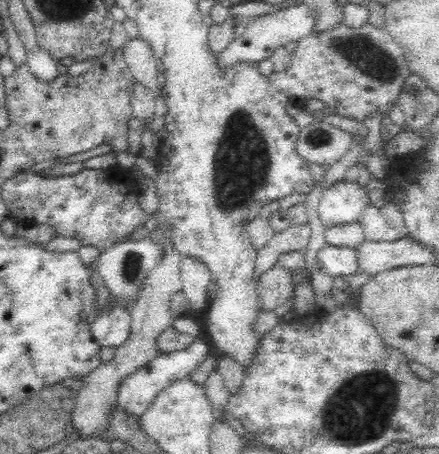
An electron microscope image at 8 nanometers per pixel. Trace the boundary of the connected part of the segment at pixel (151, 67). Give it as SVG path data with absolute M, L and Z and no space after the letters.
M139 37L129 39L124 45L125 63L134 77L134 81L144 85L156 99L160 97L161 86L157 80L161 66L152 48Z

